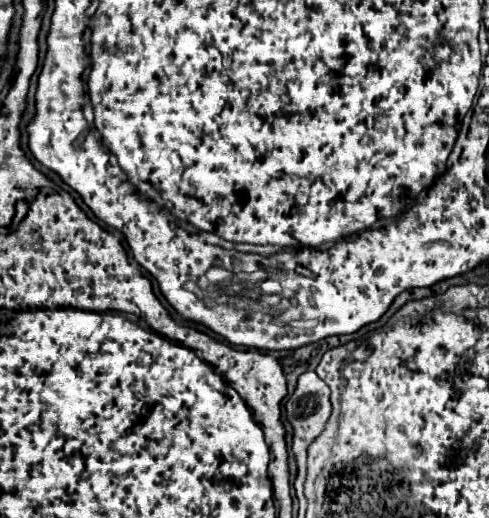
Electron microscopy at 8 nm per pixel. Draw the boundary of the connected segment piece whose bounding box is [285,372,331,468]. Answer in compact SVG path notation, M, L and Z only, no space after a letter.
M305 372L299 376L295 392L285 404L287 420L293 426L293 454L301 468L305 468L305 450L317 438L331 414L329 388L315 374Z

